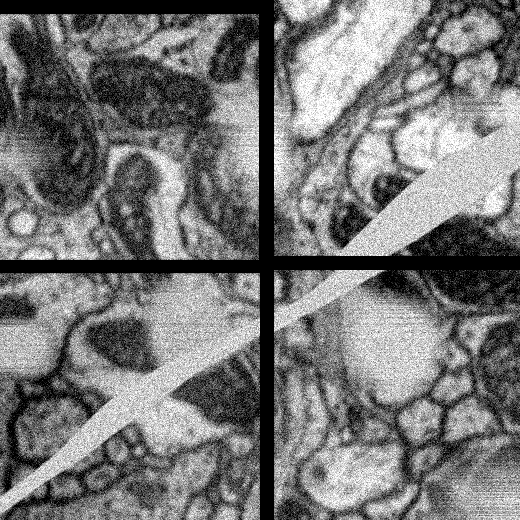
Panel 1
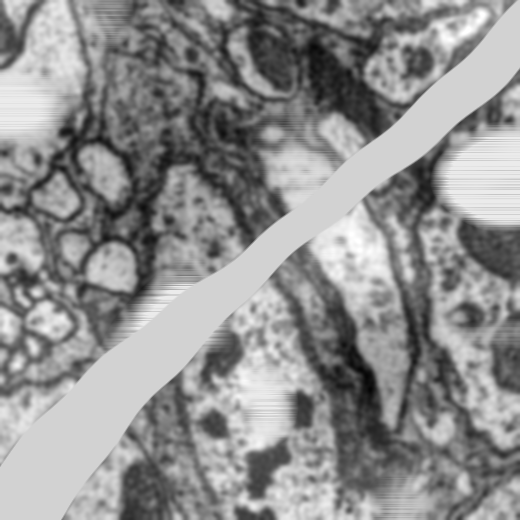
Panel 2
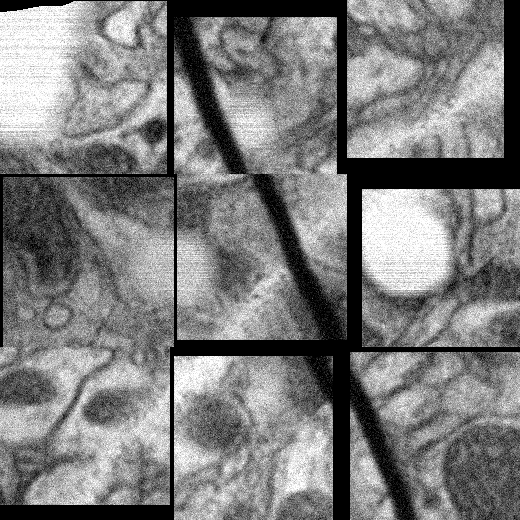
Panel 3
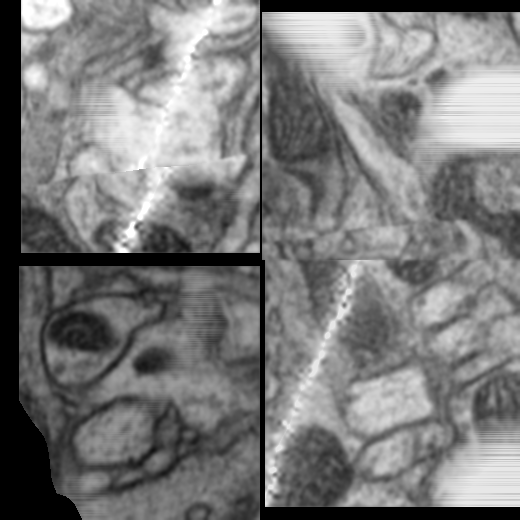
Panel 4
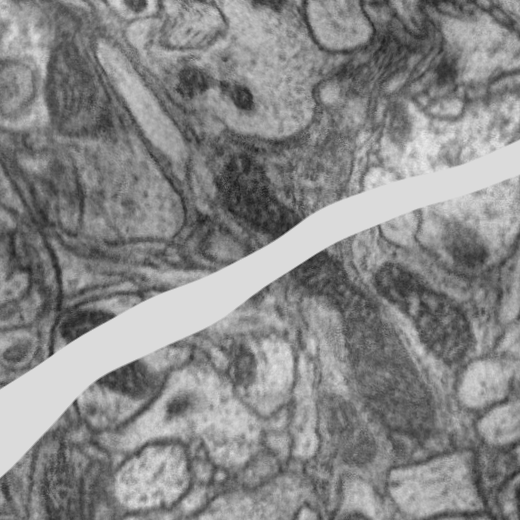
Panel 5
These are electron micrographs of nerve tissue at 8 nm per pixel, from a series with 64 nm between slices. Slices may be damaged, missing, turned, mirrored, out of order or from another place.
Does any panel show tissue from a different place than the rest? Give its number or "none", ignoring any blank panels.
2

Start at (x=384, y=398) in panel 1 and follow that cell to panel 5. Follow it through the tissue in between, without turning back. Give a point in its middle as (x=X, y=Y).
(x=489, y=381)

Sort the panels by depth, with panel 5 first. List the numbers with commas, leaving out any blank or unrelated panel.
5, 4, 3, 1

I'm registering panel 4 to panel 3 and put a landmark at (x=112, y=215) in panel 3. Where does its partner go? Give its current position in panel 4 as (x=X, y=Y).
(x=388, y=156)

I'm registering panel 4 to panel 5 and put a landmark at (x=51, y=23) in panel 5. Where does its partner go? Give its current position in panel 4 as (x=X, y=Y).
(x=273, y=60)

